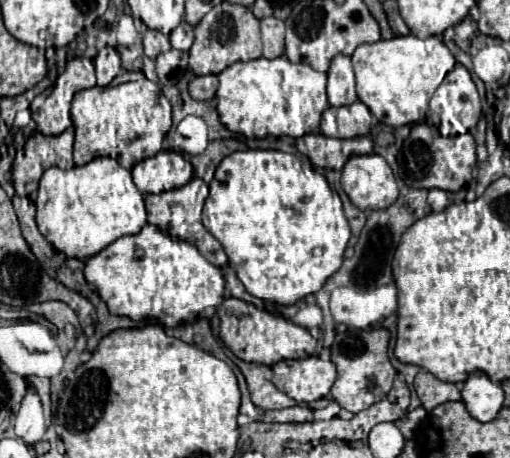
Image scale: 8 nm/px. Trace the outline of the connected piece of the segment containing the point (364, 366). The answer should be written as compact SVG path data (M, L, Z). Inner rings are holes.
M373 327L365 331L345 329L335 335L331 345L331 361L337 365L337 381L331 387L331 397L337 399L343 409L359 413L389 393L395 379L395 369L387 357L387 347L389 331L385 327Z

